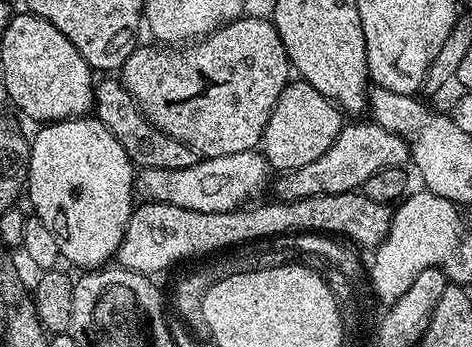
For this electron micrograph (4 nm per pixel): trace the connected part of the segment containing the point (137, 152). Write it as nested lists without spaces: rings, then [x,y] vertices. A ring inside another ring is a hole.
[[[109,75],[106,81],[98,80],[93,91],[93,109],[97,120],[119,139],[123,151],[127,151],[129,160],[134,166],[163,167],[164,169],[182,169],[191,167],[199,160],[199,155],[187,143],[167,135],[163,130],[156,129],[145,117],[145,113],[135,103],[135,99],[127,91],[127,87],[116,76]]]

